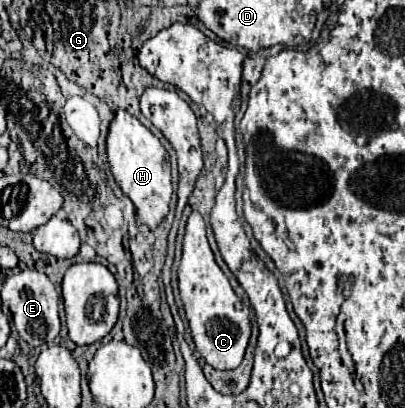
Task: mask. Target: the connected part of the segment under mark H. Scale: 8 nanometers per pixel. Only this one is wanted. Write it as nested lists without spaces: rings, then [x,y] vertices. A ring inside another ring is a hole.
[[[116,110],[116,116],[110,124],[106,148],[108,148],[110,170],[114,174],[116,184],[136,206],[138,224],[144,224],[150,230],[156,230],[166,218],[168,204],[172,198],[170,162],[168,162],[166,148],[148,128],[144,128],[134,116],[130,116],[124,110]]]

